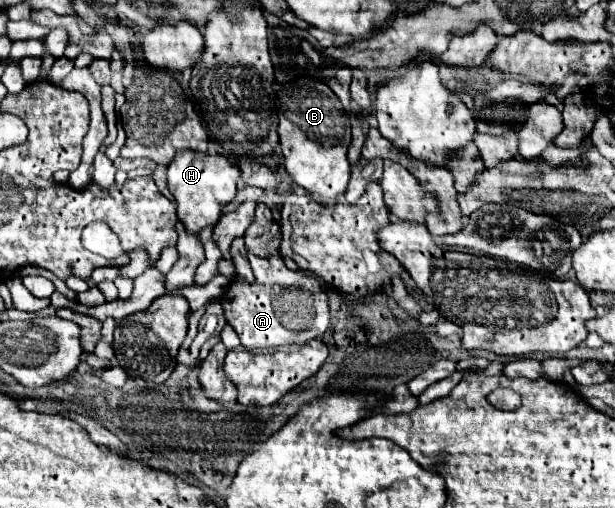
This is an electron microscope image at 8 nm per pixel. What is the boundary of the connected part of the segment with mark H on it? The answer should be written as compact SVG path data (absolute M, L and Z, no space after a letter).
M177 151L175 159L167 167L167 185L177 203L177 217L185 223L189 233L199 233L207 225L215 225L221 217L223 205L227 205L235 193L241 171L223 155L207 155L197 151Z

